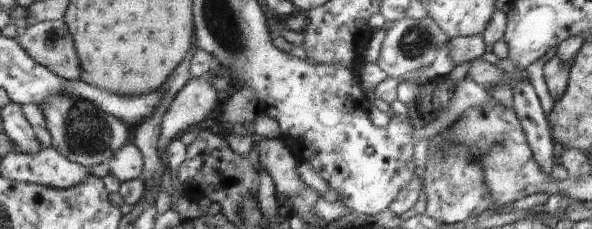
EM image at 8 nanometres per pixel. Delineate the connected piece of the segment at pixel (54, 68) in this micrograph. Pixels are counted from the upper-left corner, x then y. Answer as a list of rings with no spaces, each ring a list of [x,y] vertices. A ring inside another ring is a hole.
[[[63,19],[30,22],[29,26],[20,31],[16,38],[16,41],[36,63],[43,65],[62,79],[68,81],[79,79],[81,74],[79,57],[77,56],[72,35],[70,35],[69,29],[66,27]]]

